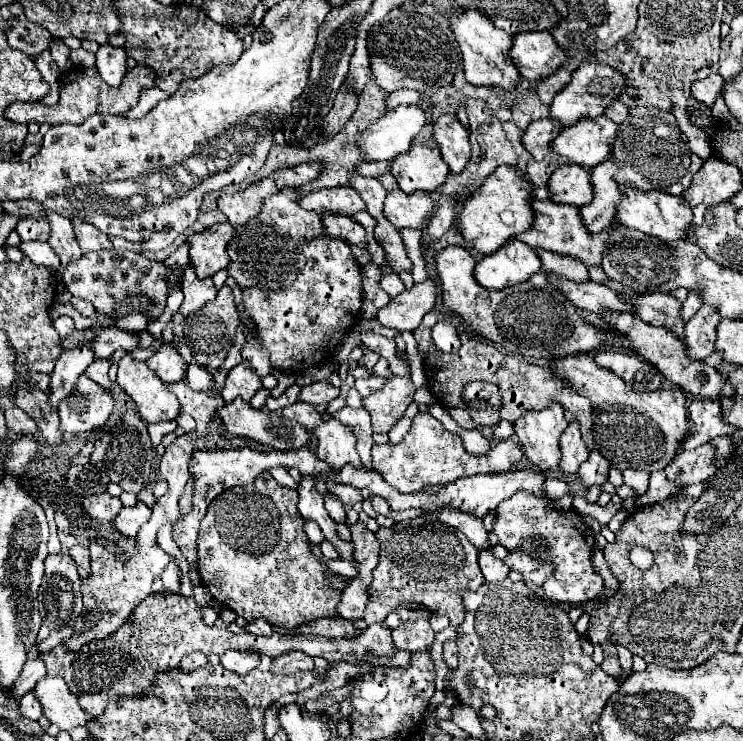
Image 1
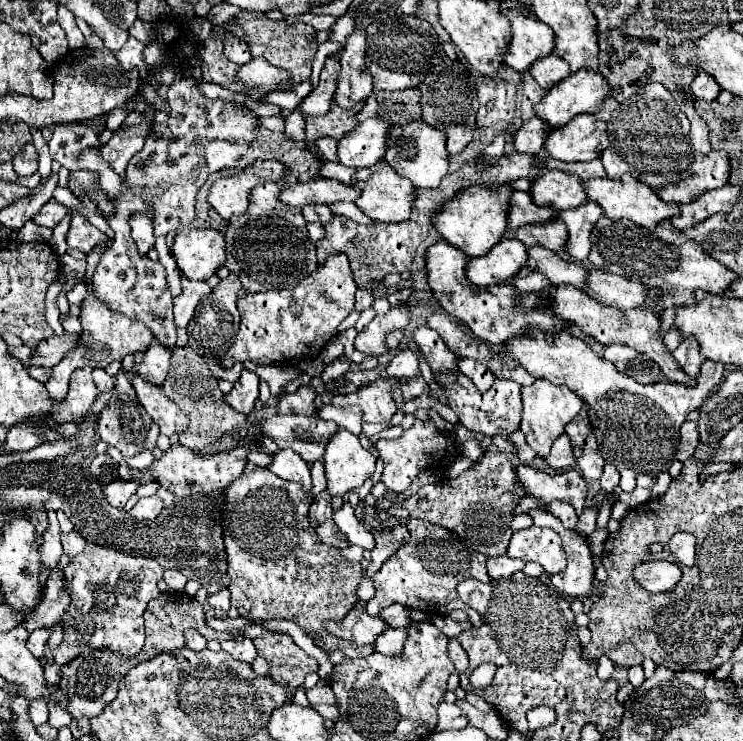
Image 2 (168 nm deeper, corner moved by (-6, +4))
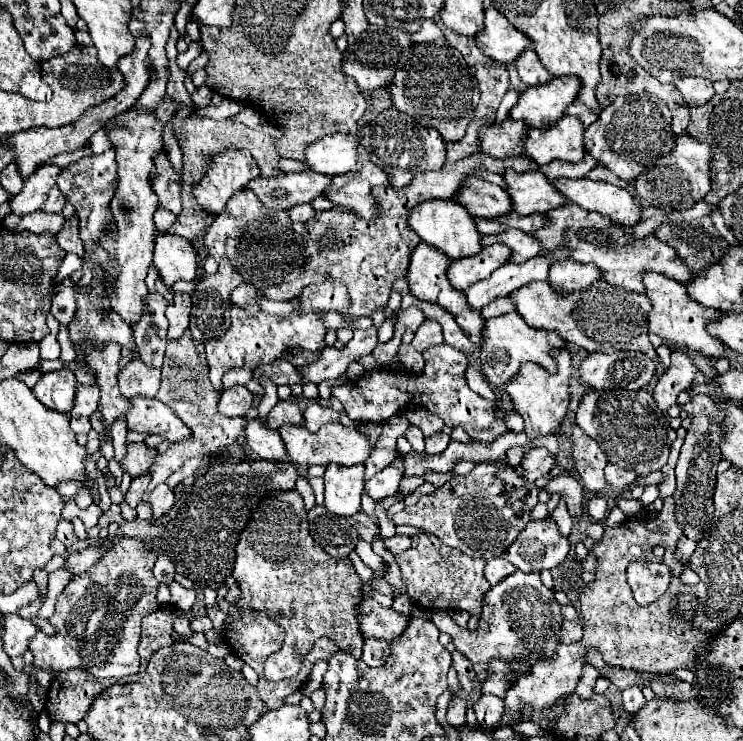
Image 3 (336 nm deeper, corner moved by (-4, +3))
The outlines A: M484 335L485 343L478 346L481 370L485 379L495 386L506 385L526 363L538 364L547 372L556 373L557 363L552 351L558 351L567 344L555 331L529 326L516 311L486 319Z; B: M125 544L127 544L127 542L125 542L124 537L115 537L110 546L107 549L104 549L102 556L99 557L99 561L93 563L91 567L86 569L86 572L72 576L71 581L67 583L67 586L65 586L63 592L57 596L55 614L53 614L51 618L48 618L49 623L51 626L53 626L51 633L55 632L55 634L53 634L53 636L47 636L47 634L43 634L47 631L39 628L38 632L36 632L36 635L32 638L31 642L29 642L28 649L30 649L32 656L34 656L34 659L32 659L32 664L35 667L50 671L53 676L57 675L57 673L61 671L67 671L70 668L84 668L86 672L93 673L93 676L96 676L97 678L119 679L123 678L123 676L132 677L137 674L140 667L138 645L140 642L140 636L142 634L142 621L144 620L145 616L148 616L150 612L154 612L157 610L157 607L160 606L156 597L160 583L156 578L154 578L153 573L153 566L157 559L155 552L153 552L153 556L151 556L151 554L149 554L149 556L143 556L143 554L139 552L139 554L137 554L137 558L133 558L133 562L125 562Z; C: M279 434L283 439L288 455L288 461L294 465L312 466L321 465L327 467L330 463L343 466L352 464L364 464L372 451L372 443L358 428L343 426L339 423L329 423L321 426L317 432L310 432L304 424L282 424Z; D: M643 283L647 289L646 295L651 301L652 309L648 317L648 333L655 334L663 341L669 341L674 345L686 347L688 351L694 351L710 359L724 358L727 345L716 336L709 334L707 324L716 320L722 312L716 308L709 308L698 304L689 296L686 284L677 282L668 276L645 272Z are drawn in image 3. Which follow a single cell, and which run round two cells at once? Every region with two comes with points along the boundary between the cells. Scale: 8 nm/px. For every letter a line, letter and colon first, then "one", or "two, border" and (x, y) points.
A: one
B: one
C: one
D: one

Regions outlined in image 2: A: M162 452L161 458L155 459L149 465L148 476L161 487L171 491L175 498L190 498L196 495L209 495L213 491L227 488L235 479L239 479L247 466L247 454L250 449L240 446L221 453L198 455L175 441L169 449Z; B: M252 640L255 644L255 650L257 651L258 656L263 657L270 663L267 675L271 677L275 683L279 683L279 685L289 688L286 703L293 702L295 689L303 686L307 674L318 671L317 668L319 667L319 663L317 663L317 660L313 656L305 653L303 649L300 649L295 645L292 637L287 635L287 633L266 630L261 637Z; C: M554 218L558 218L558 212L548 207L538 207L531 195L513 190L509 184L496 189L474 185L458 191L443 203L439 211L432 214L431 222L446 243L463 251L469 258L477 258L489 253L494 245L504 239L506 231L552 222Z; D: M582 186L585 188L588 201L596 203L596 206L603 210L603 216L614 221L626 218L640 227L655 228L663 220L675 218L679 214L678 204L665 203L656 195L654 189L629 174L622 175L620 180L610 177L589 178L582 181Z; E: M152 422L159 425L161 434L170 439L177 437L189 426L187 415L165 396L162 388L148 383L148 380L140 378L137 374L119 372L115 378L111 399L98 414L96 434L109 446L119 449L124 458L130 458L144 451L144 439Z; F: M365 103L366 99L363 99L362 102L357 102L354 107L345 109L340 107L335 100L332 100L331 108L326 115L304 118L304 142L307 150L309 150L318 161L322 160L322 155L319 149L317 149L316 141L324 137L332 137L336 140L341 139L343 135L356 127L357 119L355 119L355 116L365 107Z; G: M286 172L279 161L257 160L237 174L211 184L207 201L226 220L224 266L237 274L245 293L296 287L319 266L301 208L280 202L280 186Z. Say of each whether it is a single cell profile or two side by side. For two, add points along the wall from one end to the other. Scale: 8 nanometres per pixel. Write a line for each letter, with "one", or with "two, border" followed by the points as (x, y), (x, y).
A: one
B: one
C: two, border (514, 190), (510, 193), (508, 209), (505, 215), (506, 227), (508, 229)
D: one
E: two, border (129, 375), (128, 377), (137, 400), (152, 421)
F: one
G: two, border (280, 183), (267, 181), (256, 186), (249, 195), (249, 202), (244, 211), (226, 220)

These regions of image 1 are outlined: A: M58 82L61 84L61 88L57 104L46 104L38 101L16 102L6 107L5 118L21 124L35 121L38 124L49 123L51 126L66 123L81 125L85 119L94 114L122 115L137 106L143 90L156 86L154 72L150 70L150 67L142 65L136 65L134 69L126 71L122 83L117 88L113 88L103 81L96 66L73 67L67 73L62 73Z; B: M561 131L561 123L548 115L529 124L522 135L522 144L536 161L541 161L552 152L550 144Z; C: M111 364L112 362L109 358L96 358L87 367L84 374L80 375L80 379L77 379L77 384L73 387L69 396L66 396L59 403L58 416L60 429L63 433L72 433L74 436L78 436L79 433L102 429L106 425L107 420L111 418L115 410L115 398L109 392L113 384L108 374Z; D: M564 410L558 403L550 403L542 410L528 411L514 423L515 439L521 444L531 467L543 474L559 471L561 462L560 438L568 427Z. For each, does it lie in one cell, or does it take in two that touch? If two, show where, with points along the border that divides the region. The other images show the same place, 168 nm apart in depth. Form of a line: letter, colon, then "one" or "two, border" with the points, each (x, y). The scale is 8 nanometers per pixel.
A: one
B: one
C: two, border (83, 374), (86, 374), (108, 390)
D: one

